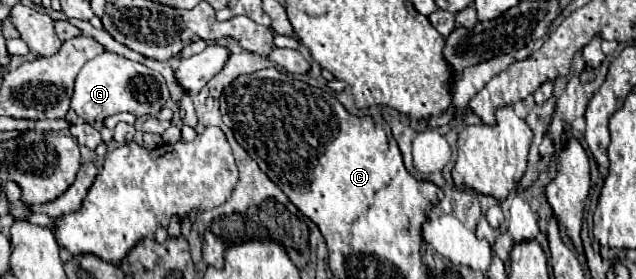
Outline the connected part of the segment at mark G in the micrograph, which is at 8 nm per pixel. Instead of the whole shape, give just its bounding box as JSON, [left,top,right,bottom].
[71,51,169,125]

